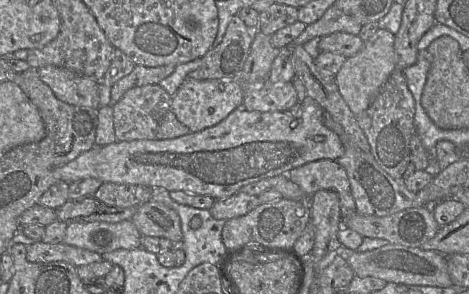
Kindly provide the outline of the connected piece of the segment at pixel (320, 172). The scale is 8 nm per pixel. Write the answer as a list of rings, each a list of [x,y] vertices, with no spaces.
[[[321,159],[321,160],[308,162],[299,167],[291,169],[287,173],[287,176],[292,182],[297,184],[304,191],[304,193],[306,194],[308,198],[311,197],[318,190],[327,189],[327,190],[335,191],[338,194],[339,200],[340,200],[340,213],[342,216],[342,226],[343,226],[343,219],[345,217],[349,217],[350,215],[356,212],[356,205],[355,205],[353,196],[351,194],[350,184],[349,184],[346,170],[336,160]]]

